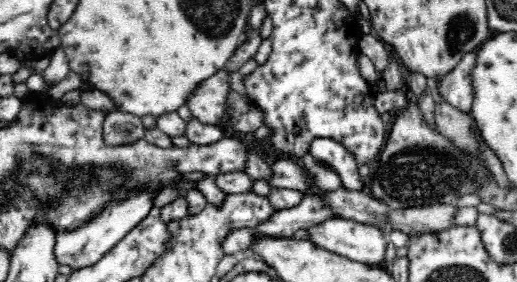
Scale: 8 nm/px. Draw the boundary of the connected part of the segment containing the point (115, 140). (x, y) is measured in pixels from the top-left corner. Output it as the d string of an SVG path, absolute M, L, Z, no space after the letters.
M111 112L103 124L103 138L107 145L126 145L144 138L145 126L135 114Z

